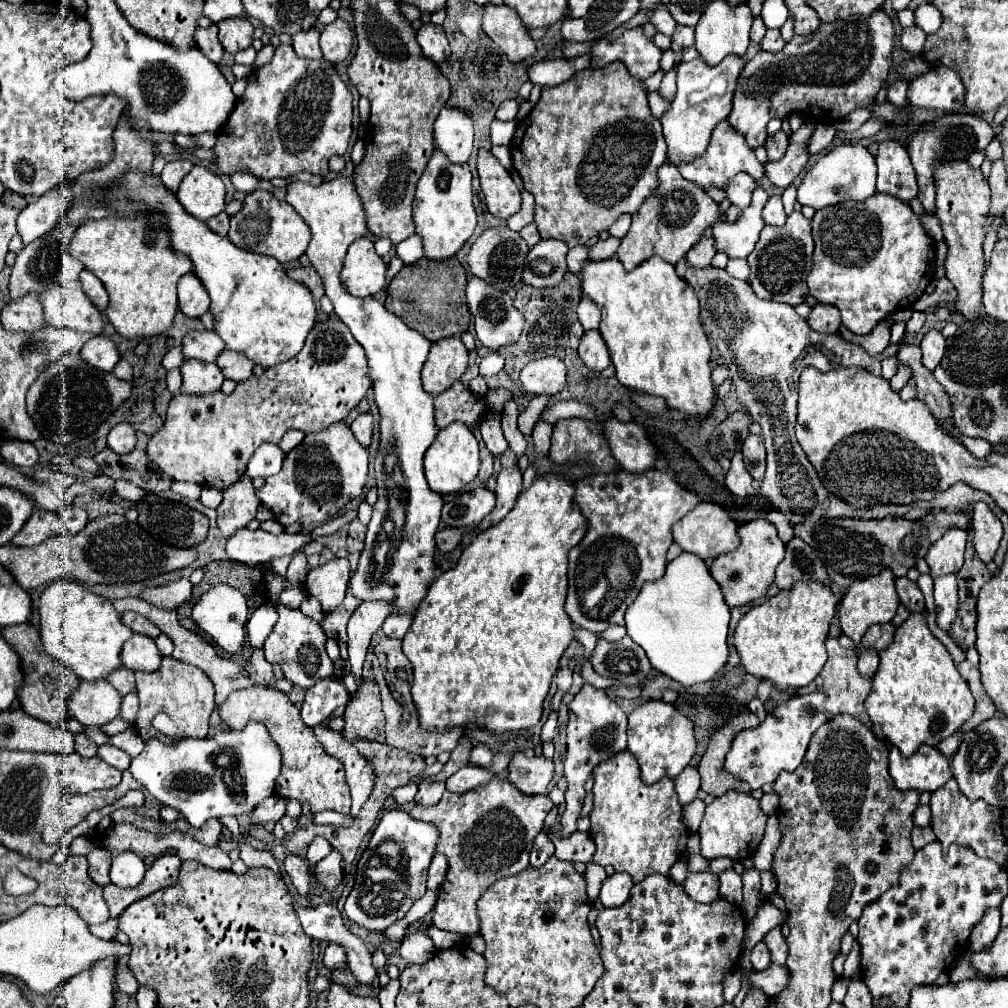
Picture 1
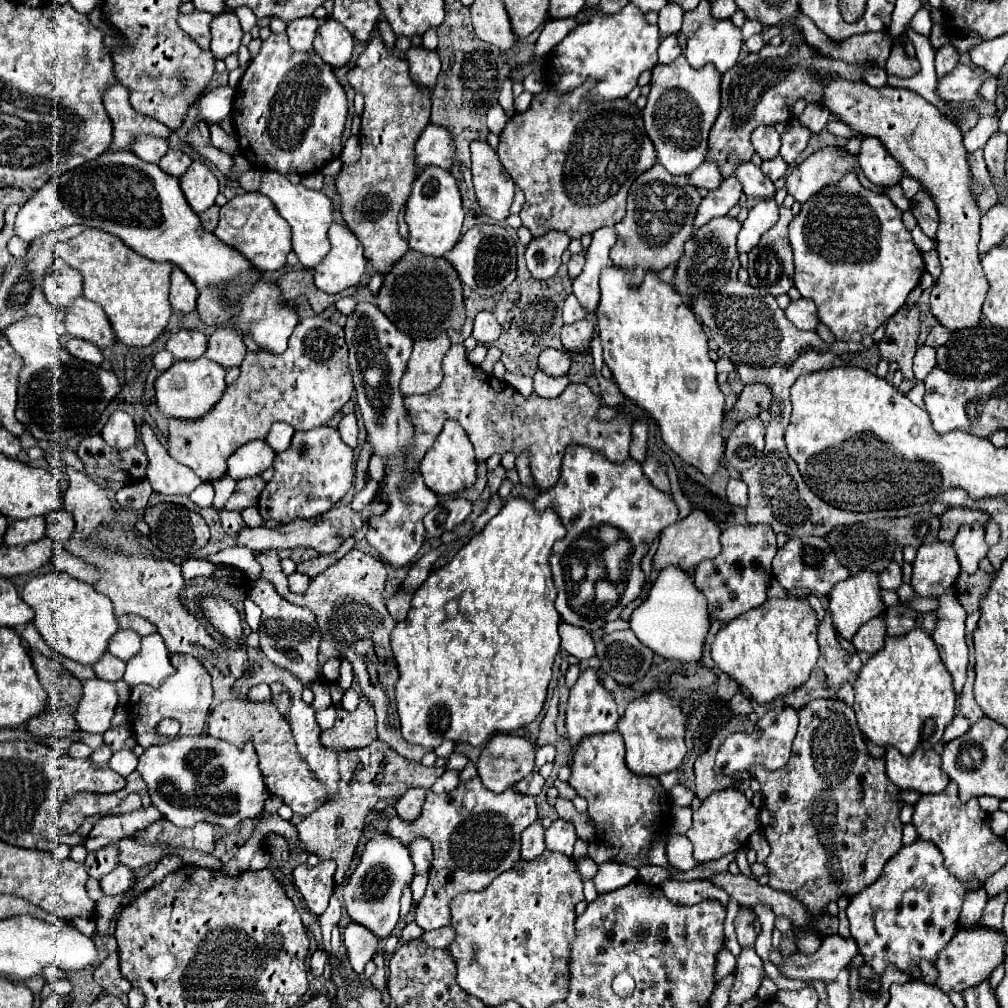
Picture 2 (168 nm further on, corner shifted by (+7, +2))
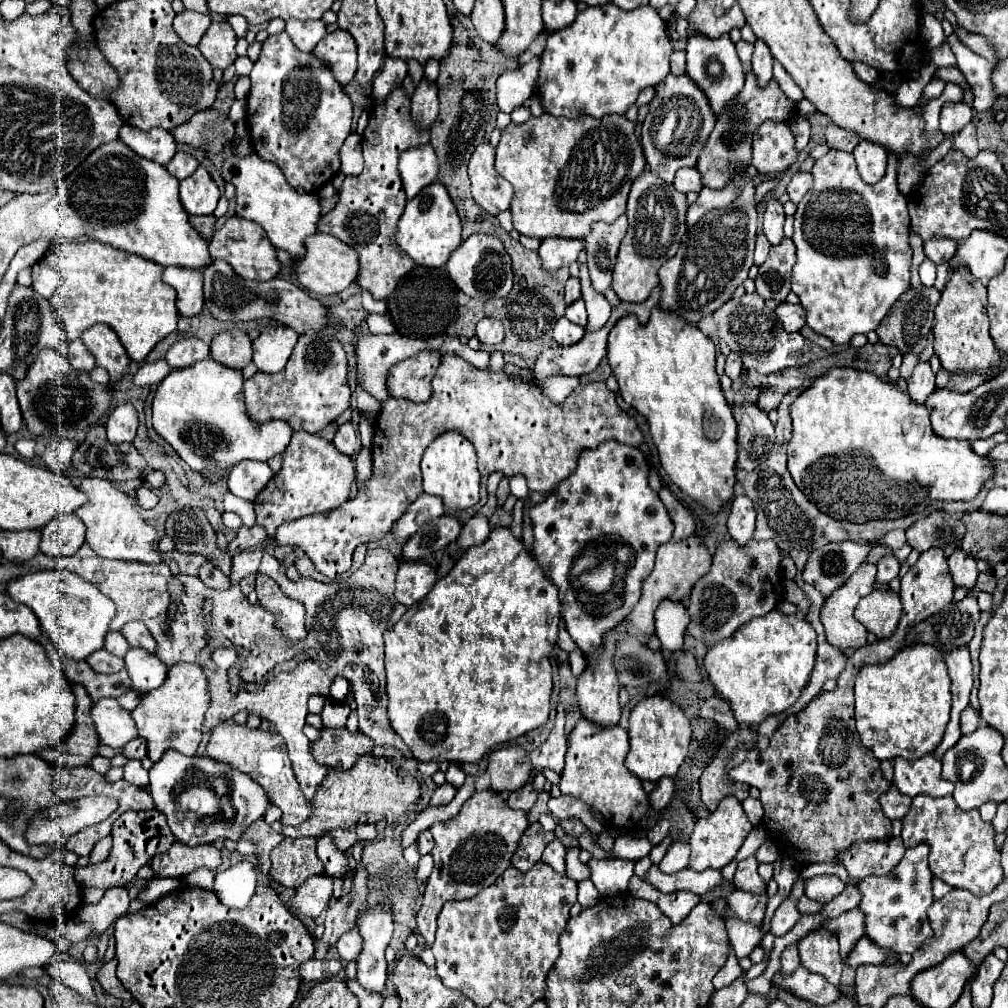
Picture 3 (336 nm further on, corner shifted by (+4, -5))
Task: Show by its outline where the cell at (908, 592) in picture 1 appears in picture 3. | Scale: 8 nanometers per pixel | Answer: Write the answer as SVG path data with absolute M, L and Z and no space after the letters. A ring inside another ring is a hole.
M885 556L877 564L877 584L889 584L899 574L899 562L895 556Z

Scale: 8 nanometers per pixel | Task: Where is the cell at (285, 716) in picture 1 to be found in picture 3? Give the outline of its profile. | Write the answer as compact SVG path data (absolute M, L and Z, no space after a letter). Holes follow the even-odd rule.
M233 720L221 722L211 732L211 740L207 744L205 756L231 764L233 768L247 772L257 784L261 784L269 796L269 802L281 808L283 824L297 826L297 824L303 824L307 820L307 816L311 816L313 804L311 804L311 800L307 800L303 796L303 792L299 788L299 780L295 778L295 772L291 768L285 740L277 732L263 730L263 728L249 728L247 724L237 724Z

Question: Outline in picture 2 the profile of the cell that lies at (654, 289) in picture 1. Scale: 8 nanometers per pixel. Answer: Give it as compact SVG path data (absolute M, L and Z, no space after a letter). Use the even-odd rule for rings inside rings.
M616 265L606 267L600 275L600 303L598 303L598 327L604 347L604 363L614 375L620 391L642 407L658 425L662 441L688 465L712 477L724 457L724 395L716 383L714 361L708 355L708 337L692 313L682 301L676 289L658 281L656 273L646 273L644 283L638 289L630 289L630 273Z

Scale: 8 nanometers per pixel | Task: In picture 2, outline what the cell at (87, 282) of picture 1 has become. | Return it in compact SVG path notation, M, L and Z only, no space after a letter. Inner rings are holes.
M56 259L44 277L44 291L52 305L66 307L82 295L82 277L76 269Z

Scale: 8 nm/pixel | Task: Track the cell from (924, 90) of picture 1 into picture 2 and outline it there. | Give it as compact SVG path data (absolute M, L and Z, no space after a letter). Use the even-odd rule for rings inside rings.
M958 65L950 75L938 79L938 95L948 103L962 103L980 97L984 83L984 69L970 69Z

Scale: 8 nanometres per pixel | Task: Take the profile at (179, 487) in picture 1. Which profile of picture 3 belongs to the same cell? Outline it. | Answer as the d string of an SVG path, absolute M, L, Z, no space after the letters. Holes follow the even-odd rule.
M159 470L147 472L145 482L147 482L151 488L155 488L155 490L161 490L161 488L165 488L165 486L167 486L167 478L165 478L165 474L163 474L163 472L159 472Z

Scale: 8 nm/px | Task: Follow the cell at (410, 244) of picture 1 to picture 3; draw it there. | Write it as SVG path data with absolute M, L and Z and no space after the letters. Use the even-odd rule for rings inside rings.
M431 144L403 152L403 156L399 158L399 172L407 200L411 200L415 194L419 194L421 188L431 184L439 174L439 160Z

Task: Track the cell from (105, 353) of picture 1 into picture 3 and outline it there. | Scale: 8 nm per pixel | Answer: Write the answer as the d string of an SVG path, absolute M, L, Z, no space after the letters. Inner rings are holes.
M73 340L71 344L69 344L69 362L71 362L71 366L73 368L77 368L77 370L93 370L95 368L95 360L93 360L93 356L89 354L89 350L83 346L83 342L81 340Z

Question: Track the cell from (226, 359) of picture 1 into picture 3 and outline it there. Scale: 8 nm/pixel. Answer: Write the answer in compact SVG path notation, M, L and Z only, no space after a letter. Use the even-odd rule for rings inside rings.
M239 328L225 330L217 334L211 342L211 358L229 368L235 368L235 370L245 368L251 362L251 356L253 356L251 340Z

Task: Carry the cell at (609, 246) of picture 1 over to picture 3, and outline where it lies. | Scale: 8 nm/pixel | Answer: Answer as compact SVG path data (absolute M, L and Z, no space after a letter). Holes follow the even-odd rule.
M569 278L567 286L565 286L565 300L567 300L567 304L571 304L577 298L581 298L581 280L579 278Z

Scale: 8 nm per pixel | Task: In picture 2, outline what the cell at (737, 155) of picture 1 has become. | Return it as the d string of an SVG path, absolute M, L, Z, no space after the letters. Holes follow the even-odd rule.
M748 161L748 163L738 165L734 175L740 179L746 195L758 197L758 199L774 199L774 193L776 193L774 183L754 163Z

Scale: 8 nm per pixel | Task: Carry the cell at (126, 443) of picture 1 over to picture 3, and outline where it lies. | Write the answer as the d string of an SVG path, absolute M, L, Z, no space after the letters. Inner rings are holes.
M131 404L117 406L107 420L107 438L113 444L121 442L133 442L137 432L137 412Z

